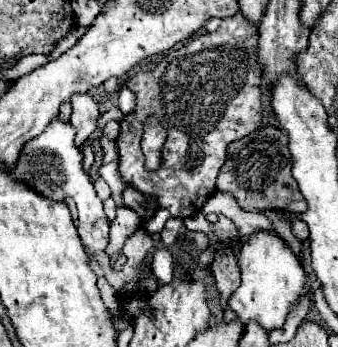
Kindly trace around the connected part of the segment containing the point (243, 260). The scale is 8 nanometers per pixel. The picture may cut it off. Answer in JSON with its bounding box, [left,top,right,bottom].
[229,231,309,331]

